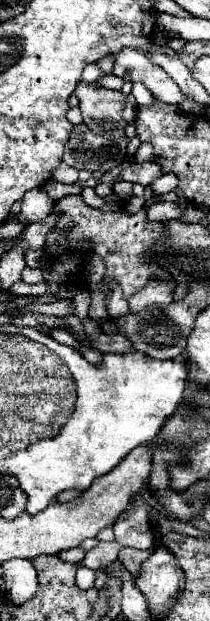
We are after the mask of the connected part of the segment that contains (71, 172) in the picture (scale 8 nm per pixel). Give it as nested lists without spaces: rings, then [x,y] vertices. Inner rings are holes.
[[[61,163],[61,165],[55,169],[53,179],[59,181],[59,183],[75,183],[79,177],[77,177],[77,169],[65,167],[65,163]]]

